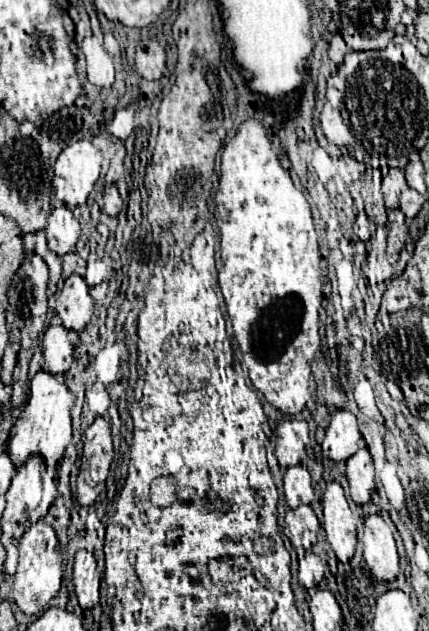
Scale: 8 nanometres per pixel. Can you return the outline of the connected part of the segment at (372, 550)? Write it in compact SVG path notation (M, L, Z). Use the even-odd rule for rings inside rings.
M378 514L366 518L362 544L364 544L364 560L372 576L380 582L396 580L400 572L400 556L396 550L392 530Z

